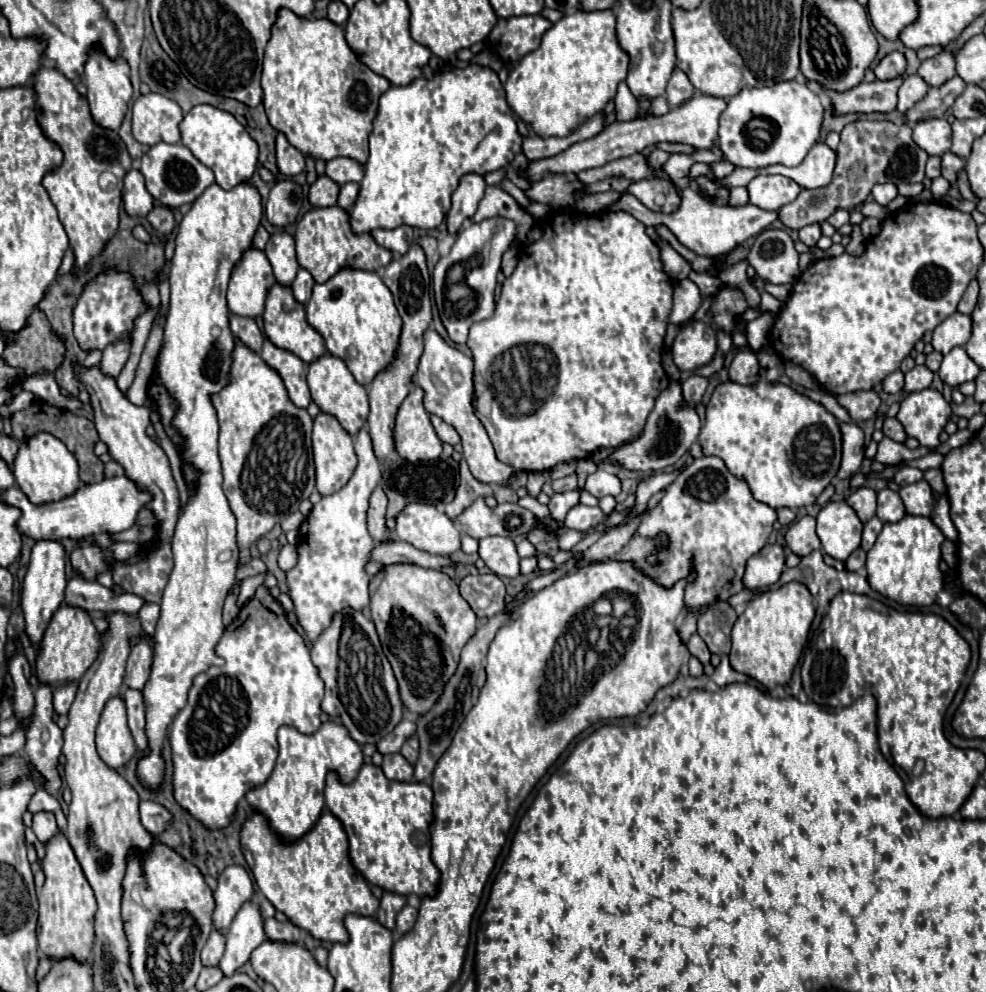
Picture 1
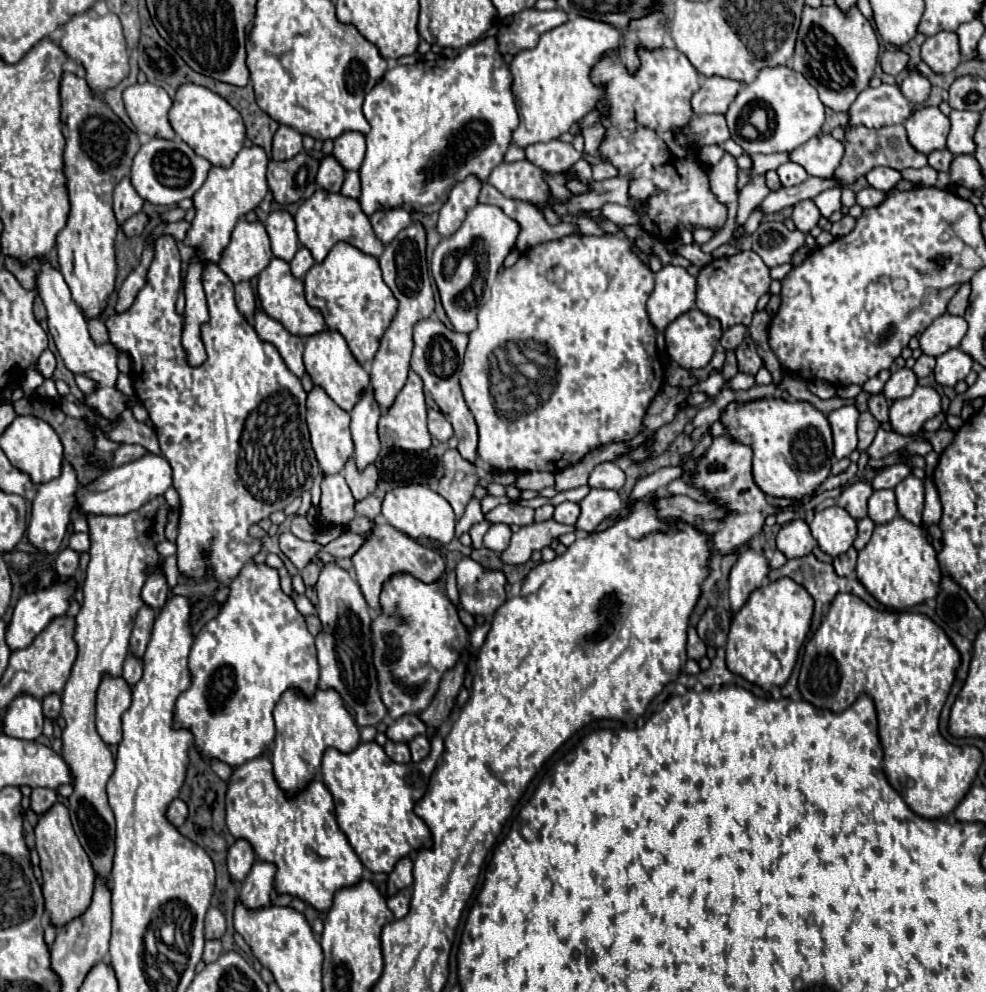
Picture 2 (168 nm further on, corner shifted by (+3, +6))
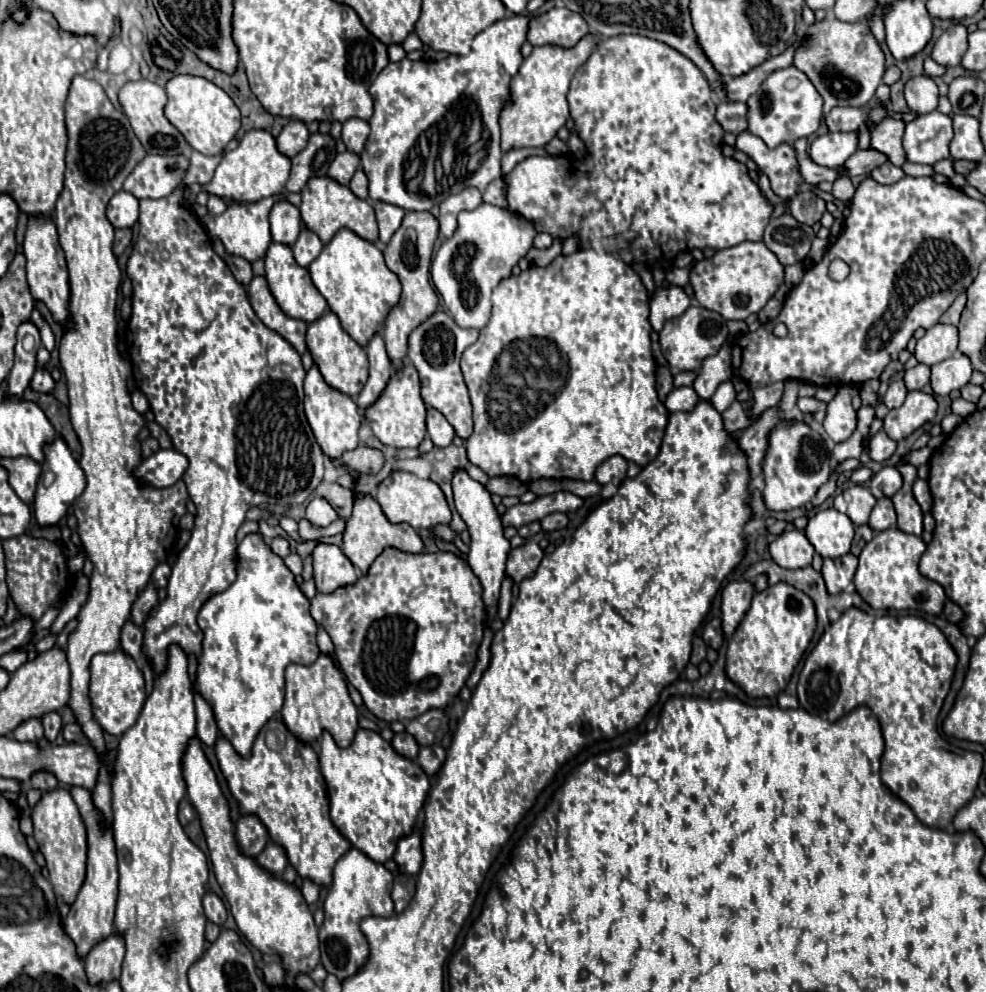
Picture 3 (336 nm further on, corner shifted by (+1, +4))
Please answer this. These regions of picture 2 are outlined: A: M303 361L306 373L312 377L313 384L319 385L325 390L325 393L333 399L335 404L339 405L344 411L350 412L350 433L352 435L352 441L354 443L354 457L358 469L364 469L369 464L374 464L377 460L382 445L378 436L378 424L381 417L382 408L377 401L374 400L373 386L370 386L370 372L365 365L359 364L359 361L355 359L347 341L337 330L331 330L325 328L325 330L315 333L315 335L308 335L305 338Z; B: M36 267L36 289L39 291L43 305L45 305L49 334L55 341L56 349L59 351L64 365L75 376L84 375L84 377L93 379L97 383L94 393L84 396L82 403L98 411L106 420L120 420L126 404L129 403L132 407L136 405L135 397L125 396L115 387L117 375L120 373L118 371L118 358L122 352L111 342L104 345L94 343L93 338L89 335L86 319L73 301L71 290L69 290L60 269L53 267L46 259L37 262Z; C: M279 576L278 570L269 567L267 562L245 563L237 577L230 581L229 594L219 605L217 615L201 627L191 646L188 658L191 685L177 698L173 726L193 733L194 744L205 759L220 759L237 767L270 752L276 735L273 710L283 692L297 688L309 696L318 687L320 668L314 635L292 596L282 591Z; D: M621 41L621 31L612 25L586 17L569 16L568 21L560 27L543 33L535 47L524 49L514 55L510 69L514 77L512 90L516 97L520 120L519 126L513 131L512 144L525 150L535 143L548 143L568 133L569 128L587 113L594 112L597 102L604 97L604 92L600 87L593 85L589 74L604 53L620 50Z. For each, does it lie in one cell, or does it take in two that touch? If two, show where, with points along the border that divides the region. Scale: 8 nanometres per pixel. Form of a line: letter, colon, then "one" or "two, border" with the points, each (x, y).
A: two, border (370, 386), (360, 395), (350, 409), (350, 412)
B: one
C: one
D: one

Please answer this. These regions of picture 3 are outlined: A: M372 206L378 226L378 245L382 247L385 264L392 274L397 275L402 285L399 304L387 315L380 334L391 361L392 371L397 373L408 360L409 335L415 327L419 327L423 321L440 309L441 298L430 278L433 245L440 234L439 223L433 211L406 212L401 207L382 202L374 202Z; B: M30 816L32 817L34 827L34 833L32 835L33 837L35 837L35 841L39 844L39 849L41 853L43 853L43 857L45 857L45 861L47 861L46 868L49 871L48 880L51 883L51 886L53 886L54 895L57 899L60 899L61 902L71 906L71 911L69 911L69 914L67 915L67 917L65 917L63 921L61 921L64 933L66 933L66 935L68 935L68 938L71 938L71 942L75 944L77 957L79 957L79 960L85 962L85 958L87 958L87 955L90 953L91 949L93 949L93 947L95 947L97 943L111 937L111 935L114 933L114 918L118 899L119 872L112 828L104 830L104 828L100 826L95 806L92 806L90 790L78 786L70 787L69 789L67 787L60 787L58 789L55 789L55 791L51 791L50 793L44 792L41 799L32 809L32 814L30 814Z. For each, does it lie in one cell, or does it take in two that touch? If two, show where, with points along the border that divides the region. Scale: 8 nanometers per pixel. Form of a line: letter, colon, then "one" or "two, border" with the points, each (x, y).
A: two, border (406, 212), (400, 224), (383, 247)
B: two, border (69, 789), (70, 797), (76, 805), (85, 826), (87, 845), (86, 873), (72, 905)

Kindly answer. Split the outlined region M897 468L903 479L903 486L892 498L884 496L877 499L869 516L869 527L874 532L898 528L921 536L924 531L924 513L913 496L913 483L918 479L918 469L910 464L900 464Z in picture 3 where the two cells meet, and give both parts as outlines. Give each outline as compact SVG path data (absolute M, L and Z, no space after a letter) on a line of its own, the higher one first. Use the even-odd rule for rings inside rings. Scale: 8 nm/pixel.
M900 464L897 468L903 479L903 486L892 497L897 514L896 528L912 535L921 536L924 531L924 513L913 496L913 483L918 479L918 469L910 464Z
M884 496L877 499L876 505L870 513L868 524L874 532L896 528L897 514L892 498Z

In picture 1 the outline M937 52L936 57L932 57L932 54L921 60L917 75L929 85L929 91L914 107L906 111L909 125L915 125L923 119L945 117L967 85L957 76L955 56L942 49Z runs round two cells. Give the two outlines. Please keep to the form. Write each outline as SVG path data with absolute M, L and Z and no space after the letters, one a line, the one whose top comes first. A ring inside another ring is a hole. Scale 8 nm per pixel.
M938 50L936 57L922 59L917 75L920 75L929 87L940 87L952 77L957 76L955 70L955 56L945 50Z
M955 76L940 87L929 87L925 97L906 111L905 116L909 120L909 125L915 125L923 119L945 117L966 85L960 76Z

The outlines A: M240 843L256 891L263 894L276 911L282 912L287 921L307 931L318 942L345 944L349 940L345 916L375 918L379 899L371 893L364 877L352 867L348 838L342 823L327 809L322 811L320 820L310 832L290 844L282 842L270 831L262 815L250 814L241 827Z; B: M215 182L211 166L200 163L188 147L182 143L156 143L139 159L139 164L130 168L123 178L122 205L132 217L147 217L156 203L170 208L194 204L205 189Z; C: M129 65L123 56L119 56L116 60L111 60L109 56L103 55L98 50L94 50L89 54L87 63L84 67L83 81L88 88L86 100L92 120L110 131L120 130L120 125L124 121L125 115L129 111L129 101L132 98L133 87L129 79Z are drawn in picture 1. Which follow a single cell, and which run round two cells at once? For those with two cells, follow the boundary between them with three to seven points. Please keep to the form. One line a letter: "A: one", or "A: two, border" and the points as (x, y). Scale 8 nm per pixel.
A: one
B: two, border (135, 165), (143, 176), (145, 188), (156, 202)
C: one

